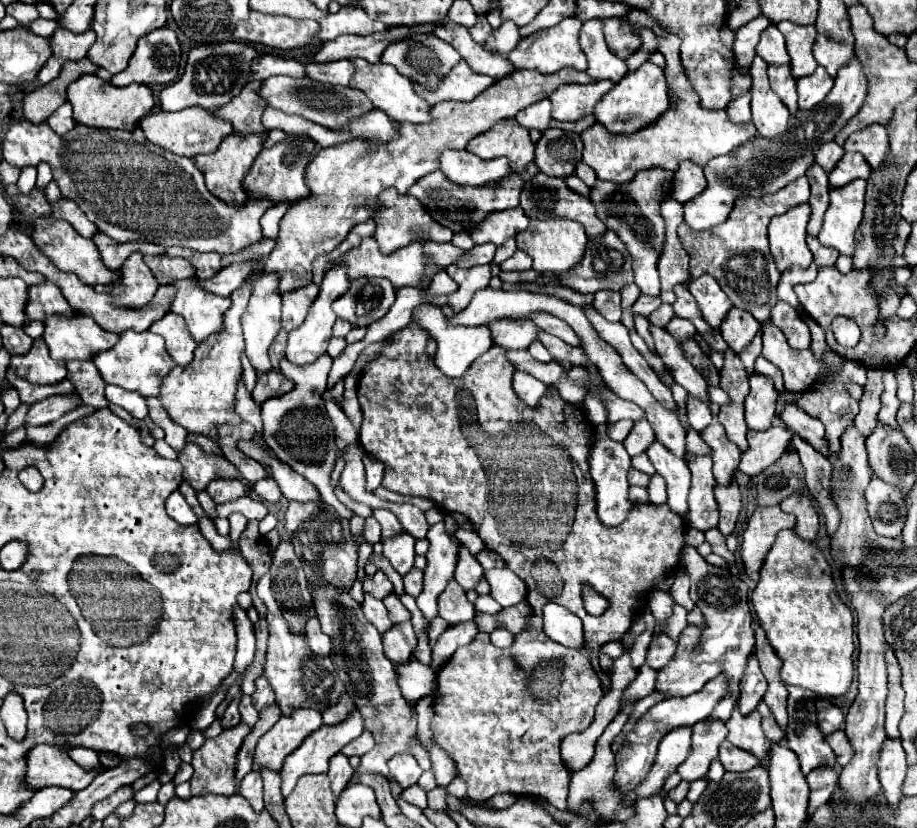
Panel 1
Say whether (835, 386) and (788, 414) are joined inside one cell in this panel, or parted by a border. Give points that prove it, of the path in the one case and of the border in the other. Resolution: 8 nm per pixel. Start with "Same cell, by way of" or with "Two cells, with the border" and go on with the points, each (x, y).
Two cells, with the border (795, 402), (801, 408), (804, 408), (807, 414), (823, 423), (830, 456)

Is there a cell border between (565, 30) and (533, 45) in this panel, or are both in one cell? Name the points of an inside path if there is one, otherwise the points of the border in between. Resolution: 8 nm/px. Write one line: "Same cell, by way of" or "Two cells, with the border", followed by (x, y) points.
Same cell, by way of (552, 40)

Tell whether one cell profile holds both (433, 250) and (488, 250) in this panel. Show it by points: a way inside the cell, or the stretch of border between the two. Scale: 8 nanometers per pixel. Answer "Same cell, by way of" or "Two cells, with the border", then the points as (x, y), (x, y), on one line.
Two cells, with the border (454, 265), (456, 259), (460, 259), (460, 257), (464, 256), (464, 251)

